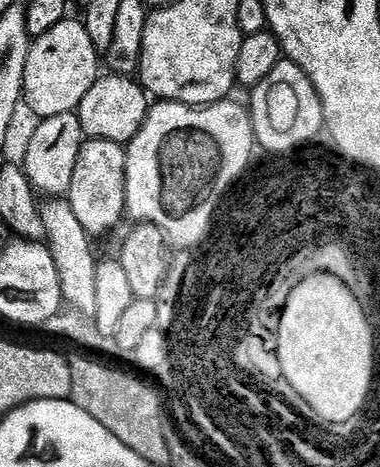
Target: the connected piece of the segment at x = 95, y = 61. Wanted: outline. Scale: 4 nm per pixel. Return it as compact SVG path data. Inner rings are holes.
M74 16L64 18L61 24L49 28L45 36L34 39L31 43L29 60L25 60L25 84L23 85L25 106L28 106L39 120L78 111L81 100L85 100L85 92L89 92L89 88L93 88L93 84L101 77L99 58L101 58L100 51L95 49L93 40L89 40L89 32L84 28L82 21Z

